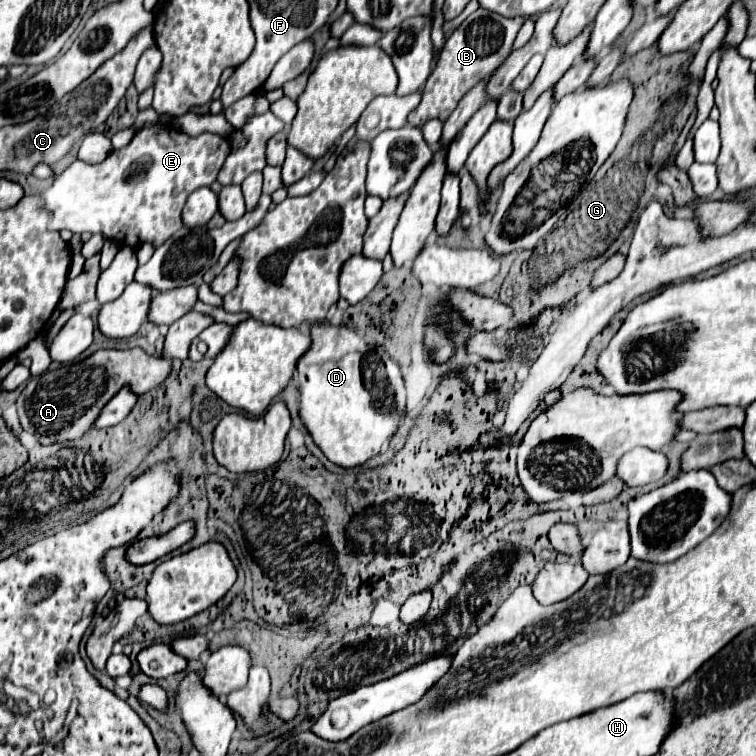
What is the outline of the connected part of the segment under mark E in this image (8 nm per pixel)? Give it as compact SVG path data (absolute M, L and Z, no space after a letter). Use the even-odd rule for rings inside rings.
M172 126L142 128L126 148L110 152L100 164L72 162L50 188L38 194L42 206L52 214L48 228L102 234L132 248L144 242L160 246L182 228L180 212L190 192L212 184L228 154L228 140L216 134L192 138Z

